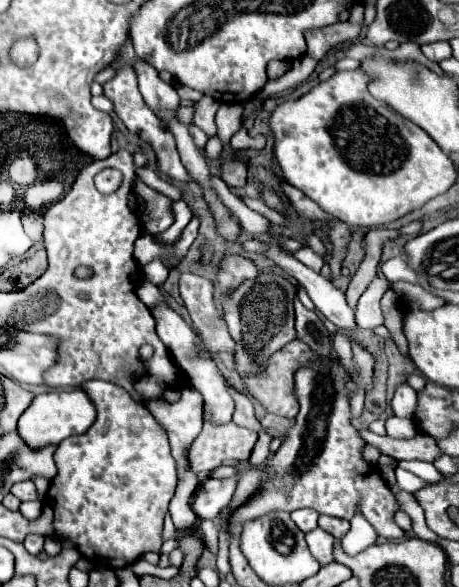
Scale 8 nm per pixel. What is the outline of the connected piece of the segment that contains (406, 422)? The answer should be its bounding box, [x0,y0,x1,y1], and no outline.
[385,416,417,438]

